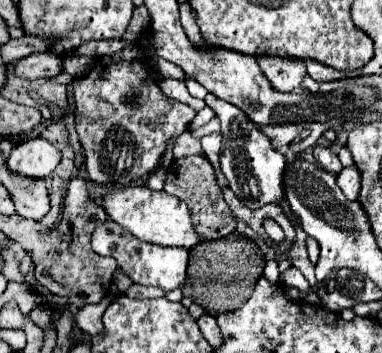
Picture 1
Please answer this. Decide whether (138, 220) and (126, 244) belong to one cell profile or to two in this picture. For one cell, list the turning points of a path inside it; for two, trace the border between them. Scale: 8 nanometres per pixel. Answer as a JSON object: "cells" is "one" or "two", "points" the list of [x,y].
{"cells":"two","points":[[108,217],[123,228],[126,228],[139,240],[159,246],[186,248],[189,251]]}

